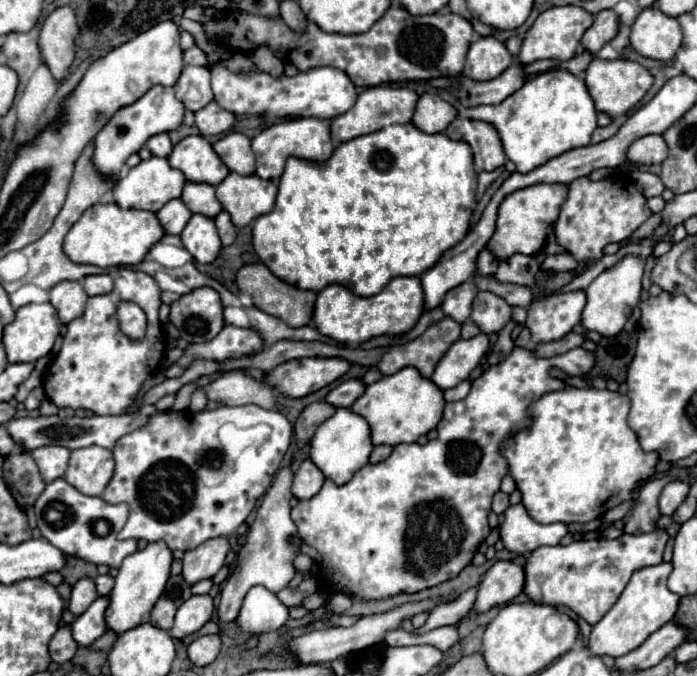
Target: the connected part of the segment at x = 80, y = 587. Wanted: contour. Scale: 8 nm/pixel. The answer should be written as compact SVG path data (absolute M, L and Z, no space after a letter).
M83 578L73 586L73 592L69 598L69 612L73 616L81 616L95 600L97 600L95 582L91 578Z

